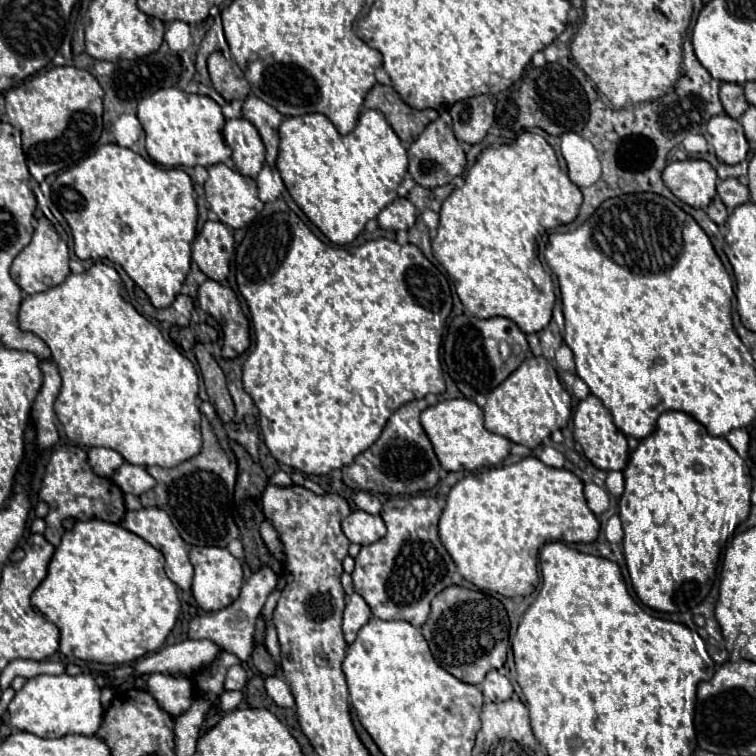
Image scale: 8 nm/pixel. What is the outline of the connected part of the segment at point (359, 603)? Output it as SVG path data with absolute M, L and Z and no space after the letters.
M352 594L346 610L344 610L344 622L342 622L342 630L344 630L344 638L348 644L354 642L358 630L372 618L372 610L368 608L366 600L360 594Z

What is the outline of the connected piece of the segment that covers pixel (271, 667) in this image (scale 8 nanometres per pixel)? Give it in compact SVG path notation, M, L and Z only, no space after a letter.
M260 616L258 618L258 626L256 626L256 648L254 648L254 654L252 654L252 660L254 660L254 666L266 674L266 676L272 676L274 670L276 670L276 664L272 660L272 656L268 654L266 646L264 646L264 632L266 632L266 622L264 618Z

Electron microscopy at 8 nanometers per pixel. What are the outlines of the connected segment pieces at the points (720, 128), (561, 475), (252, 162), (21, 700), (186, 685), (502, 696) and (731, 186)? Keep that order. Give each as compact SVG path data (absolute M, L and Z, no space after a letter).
M718 114L707 124L705 138L716 150L716 156L726 164L742 162L750 151L742 124L728 114Z
M528 456L516 464L490 468L480 474L470 474L458 480L440 516L440 540L452 556L458 572L484 592L498 592L502 596L526 596L538 586L538 548L550 540L562 542L594 542L598 538L600 522L588 508L582 480L564 468L550 468L538 458Z
M228 120L224 126L224 140L232 148L232 162L244 176L256 178L264 166L264 144L258 130L246 120Z
M40 674L28 678L8 704L8 720L16 730L36 734L40 738L60 738L66 734L96 734L102 720L100 686L90 674Z
M152 674L148 680L148 692L172 716L180 716L192 704L192 682L186 676Z
M490 670L488 676L482 682L482 692L488 702L504 702L512 696L512 684L506 676L498 674L496 670Z
M726 178L726 180L718 182L718 196L726 204L728 212L732 212L736 206L750 200L750 190L738 178Z

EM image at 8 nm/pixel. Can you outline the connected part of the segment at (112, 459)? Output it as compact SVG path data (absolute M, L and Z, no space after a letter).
M90 448L88 460L92 464L92 470L104 478L112 478L114 470L124 464L124 458L116 450L110 450L110 448Z

